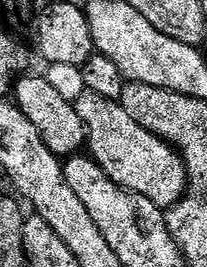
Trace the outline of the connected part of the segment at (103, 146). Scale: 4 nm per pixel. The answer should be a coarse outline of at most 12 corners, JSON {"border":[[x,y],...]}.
{"border":[[122,103],[73,104],[90,158],[118,187],[164,209],[187,171]]}

